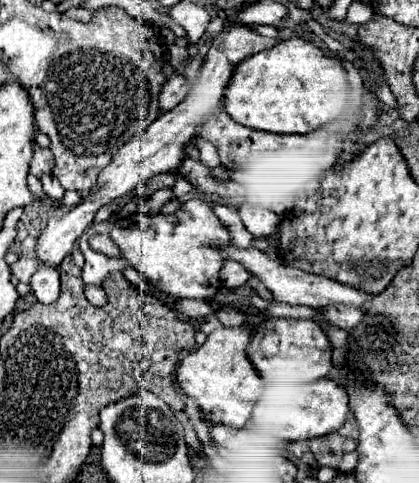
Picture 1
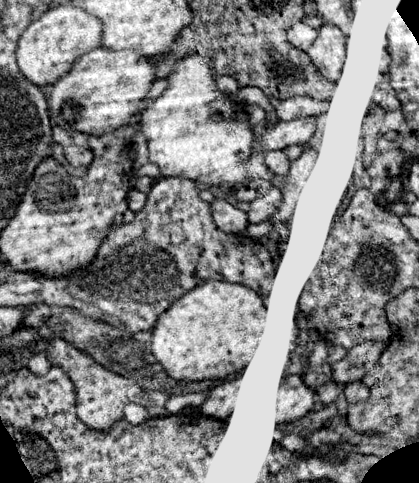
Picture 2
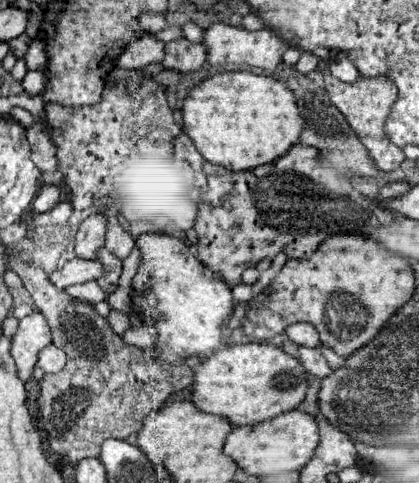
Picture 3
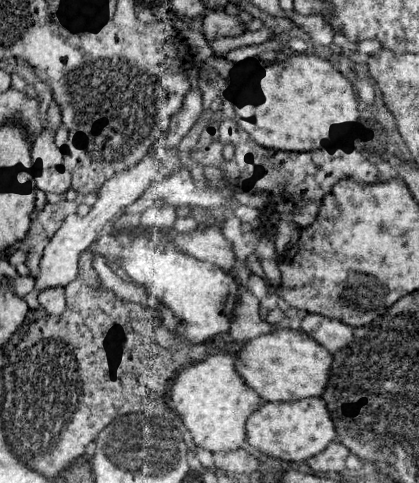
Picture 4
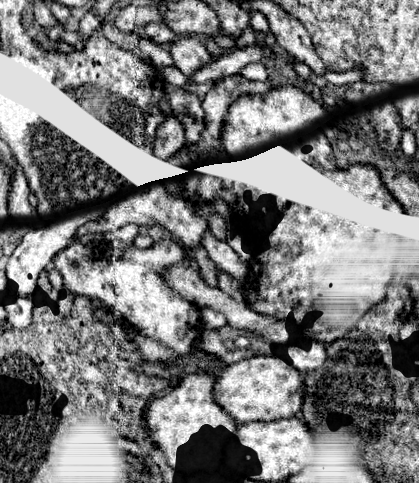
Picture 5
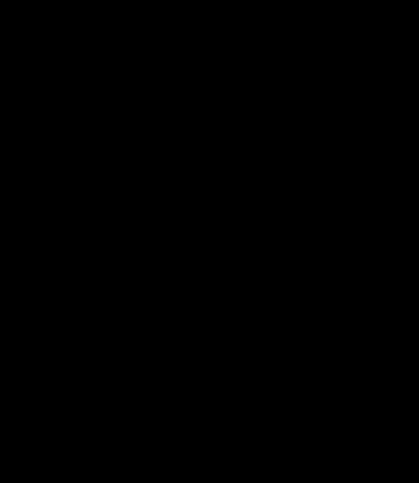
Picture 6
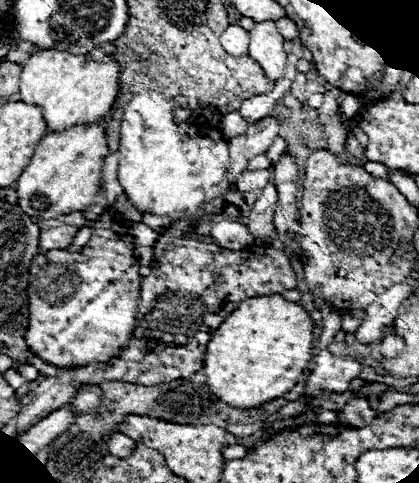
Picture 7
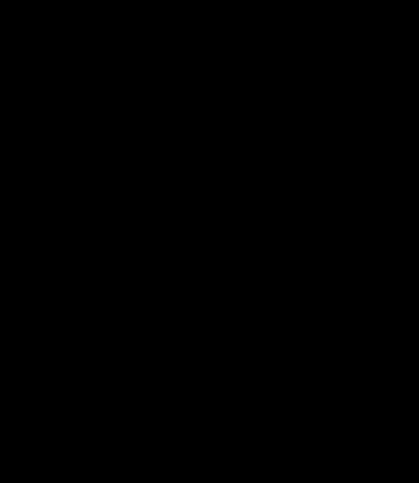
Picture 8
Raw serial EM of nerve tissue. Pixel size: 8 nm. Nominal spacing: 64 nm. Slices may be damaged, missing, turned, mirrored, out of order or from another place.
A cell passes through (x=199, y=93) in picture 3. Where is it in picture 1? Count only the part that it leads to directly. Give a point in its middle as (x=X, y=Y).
(x=294, y=88)

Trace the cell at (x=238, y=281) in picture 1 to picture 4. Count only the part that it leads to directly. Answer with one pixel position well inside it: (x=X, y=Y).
(x=257, y=286)

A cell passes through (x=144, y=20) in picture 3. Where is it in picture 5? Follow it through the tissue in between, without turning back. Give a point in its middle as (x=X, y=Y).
(x=160, y=33)

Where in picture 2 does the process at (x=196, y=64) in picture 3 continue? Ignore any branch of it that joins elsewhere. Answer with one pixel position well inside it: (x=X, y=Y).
(x=314, y=377)

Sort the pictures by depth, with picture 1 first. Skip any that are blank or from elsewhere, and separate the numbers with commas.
1, 5, 4, 7, 2, 3

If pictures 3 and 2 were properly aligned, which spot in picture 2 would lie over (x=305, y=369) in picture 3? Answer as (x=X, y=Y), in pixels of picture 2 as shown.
(x=67, y=123)

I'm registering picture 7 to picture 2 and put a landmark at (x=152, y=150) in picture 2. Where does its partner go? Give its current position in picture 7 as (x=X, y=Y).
(x=142, y=200)

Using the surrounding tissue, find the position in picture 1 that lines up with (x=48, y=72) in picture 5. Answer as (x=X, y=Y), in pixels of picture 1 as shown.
(x=49, y=38)

